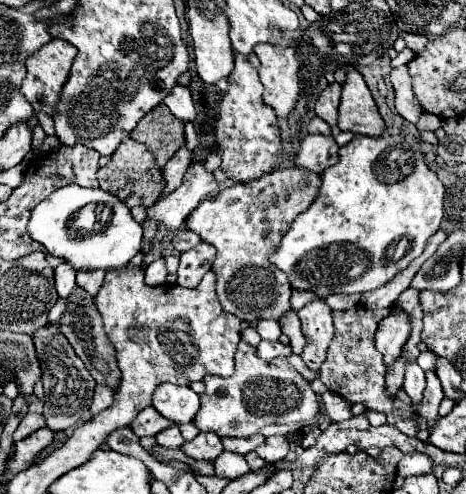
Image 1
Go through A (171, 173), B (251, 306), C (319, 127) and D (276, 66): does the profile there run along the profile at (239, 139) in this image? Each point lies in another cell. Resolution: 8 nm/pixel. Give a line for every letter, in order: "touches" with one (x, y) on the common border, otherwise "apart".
A: apart
B: touches (253, 179)
C: apart
D: touches (262, 96)

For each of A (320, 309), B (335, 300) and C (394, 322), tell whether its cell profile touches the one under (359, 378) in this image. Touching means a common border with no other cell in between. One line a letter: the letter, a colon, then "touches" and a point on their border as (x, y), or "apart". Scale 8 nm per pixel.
A: touches (331, 340)
B: touches (345, 309)
C: touches (374, 343)

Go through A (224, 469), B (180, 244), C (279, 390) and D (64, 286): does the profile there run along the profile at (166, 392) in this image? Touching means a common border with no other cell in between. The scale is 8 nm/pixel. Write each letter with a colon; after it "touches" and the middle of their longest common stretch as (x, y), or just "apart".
A: apart
B: apart
C: touches (197, 409)
D: apart

